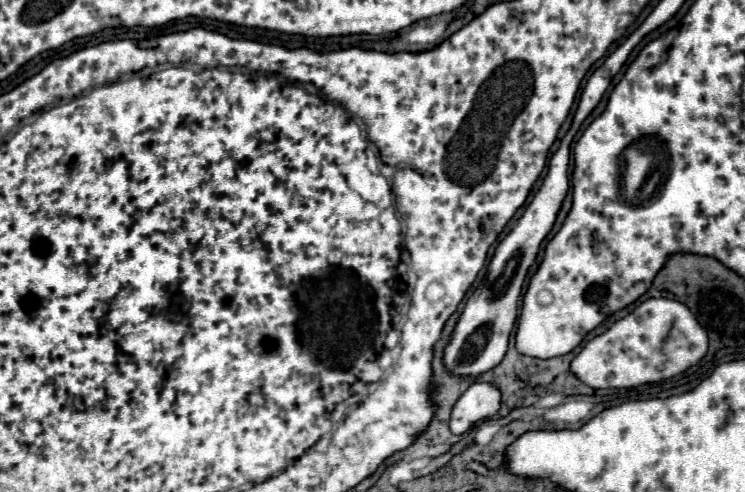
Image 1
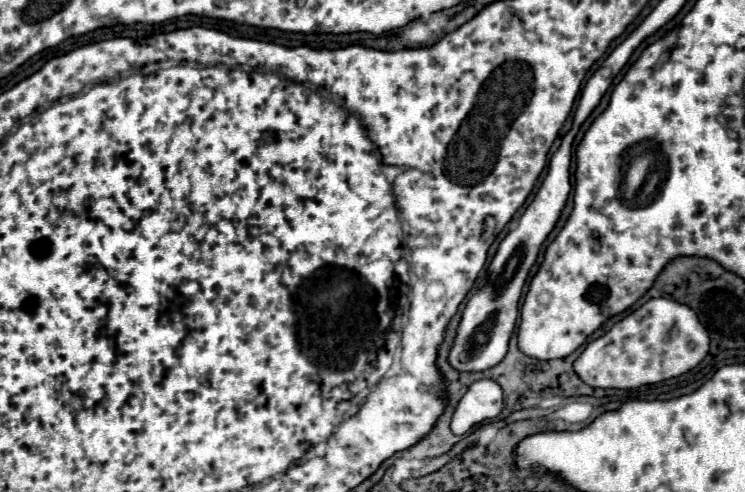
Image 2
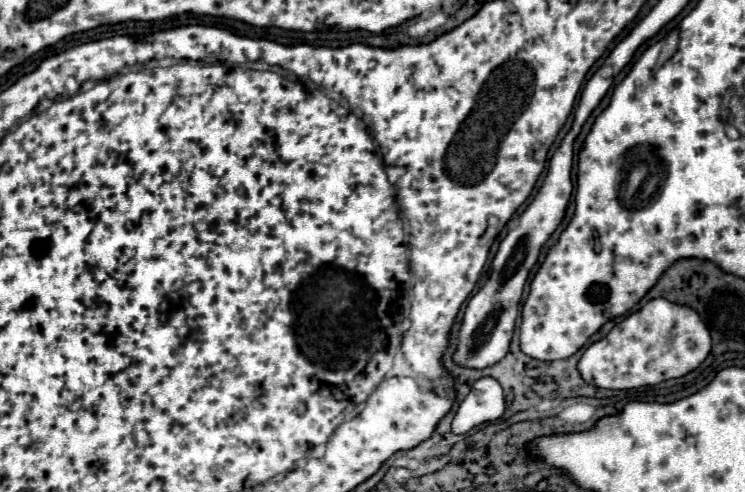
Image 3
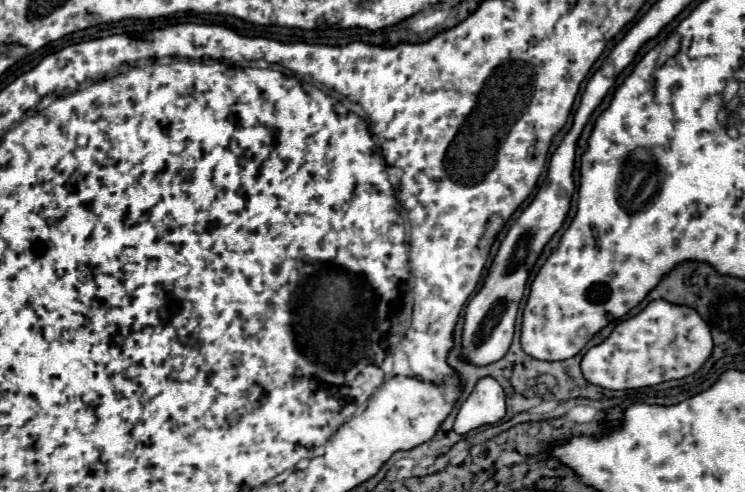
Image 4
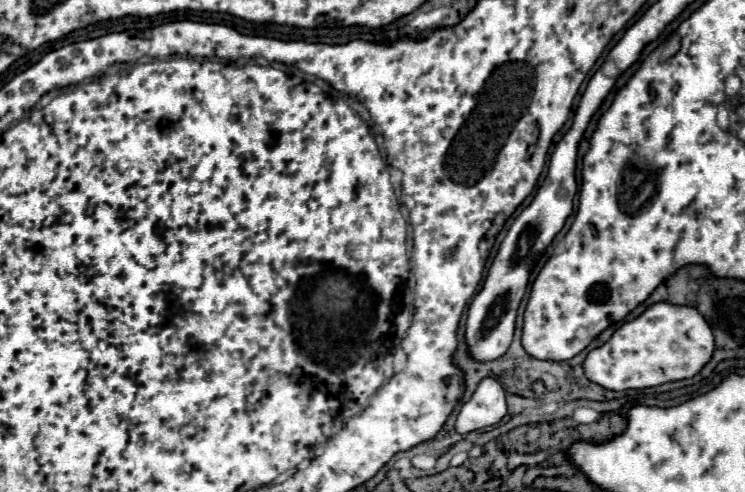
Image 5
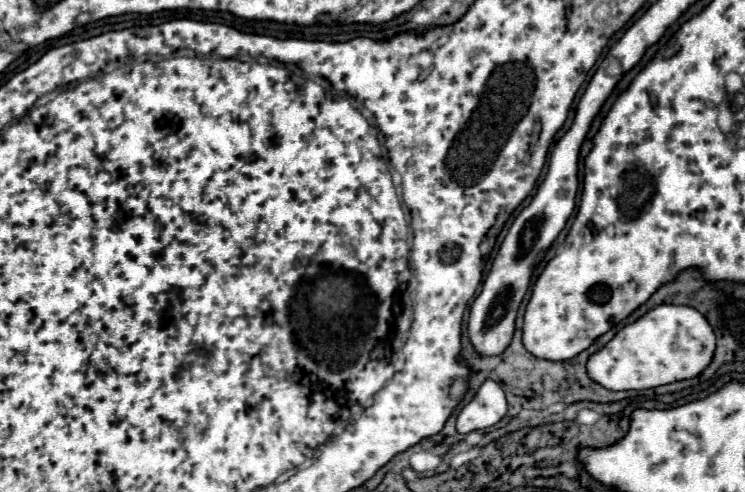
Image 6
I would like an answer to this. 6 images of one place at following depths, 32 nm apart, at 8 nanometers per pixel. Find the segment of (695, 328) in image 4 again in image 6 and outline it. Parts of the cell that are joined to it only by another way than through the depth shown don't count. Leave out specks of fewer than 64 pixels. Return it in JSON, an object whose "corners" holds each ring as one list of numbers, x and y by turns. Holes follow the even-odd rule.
{"corners":[[660,304,634,324,624,326,602,350,590,356,588,376,608,390,646,390,694,378,714,358,716,336,696,308]]}

